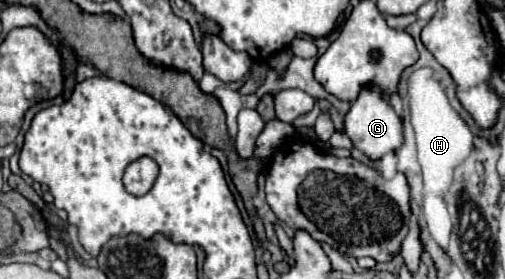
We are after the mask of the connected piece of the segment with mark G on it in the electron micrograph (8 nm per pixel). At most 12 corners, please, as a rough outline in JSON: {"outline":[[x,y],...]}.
{"outline":[[377,85],[361,89],[343,129],[371,161],[399,149],[401,117]]}

